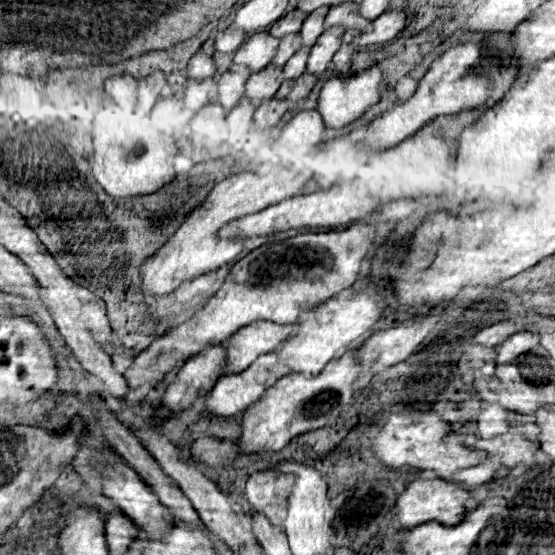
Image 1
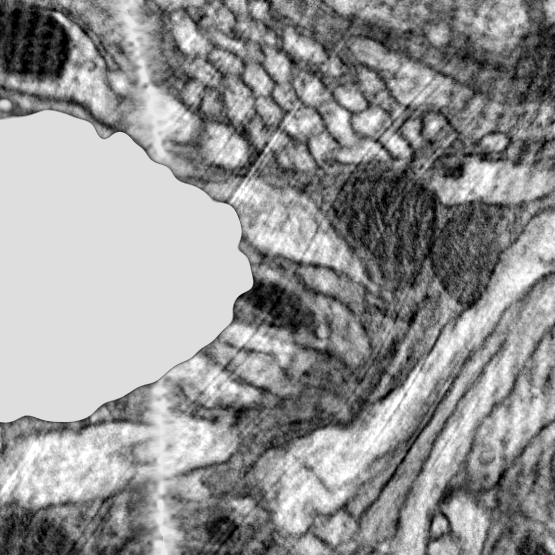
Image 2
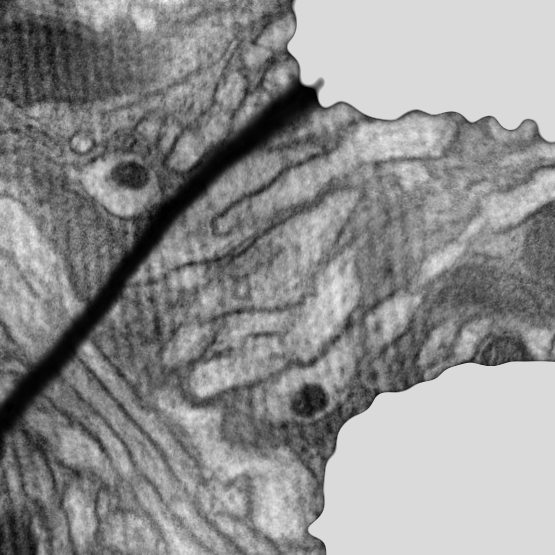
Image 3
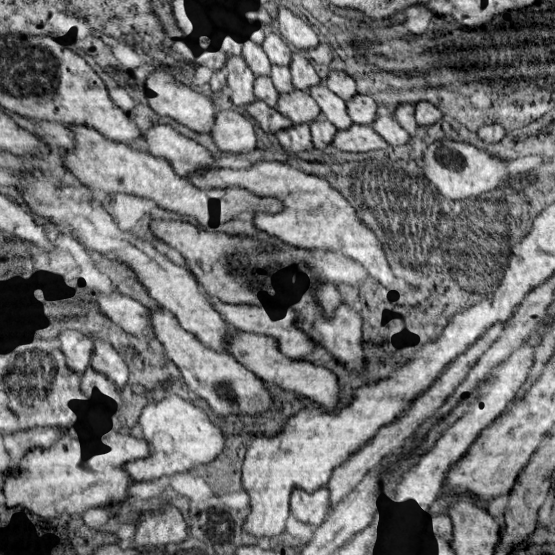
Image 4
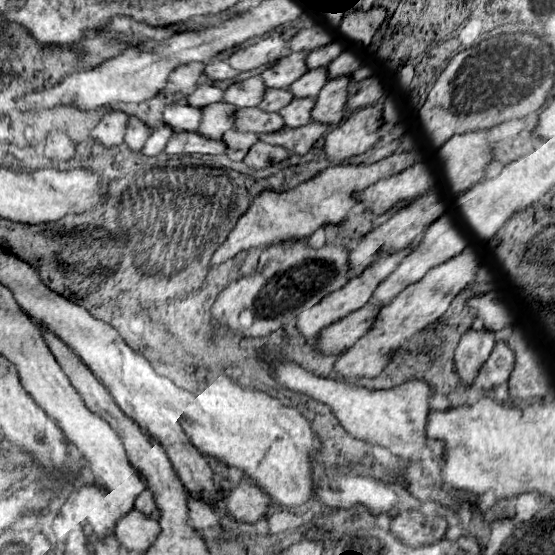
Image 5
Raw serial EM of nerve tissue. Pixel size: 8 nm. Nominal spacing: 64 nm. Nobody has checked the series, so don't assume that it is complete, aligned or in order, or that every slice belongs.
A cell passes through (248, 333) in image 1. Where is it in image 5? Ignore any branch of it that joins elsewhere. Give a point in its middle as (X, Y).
(337, 305)

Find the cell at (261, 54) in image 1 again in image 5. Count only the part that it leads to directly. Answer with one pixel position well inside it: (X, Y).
(247, 94)

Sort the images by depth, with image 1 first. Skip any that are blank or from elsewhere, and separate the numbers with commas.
1, 3, 4, 2, 5

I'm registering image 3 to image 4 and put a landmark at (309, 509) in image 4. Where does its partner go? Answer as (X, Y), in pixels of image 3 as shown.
(221, 507)

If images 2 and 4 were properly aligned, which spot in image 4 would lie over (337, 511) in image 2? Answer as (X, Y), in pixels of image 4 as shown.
(319, 493)

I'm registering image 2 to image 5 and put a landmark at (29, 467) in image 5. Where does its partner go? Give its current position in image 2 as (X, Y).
(515, 466)

